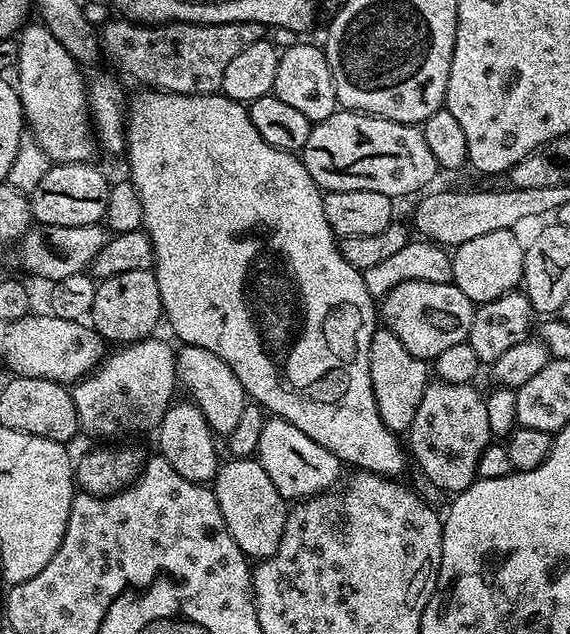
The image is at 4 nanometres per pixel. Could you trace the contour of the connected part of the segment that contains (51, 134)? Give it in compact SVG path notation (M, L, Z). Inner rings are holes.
M40 22L27 23L18 33L18 97L29 135L54 164L85 164L96 152L90 119L88 80L77 60L52 38Z

